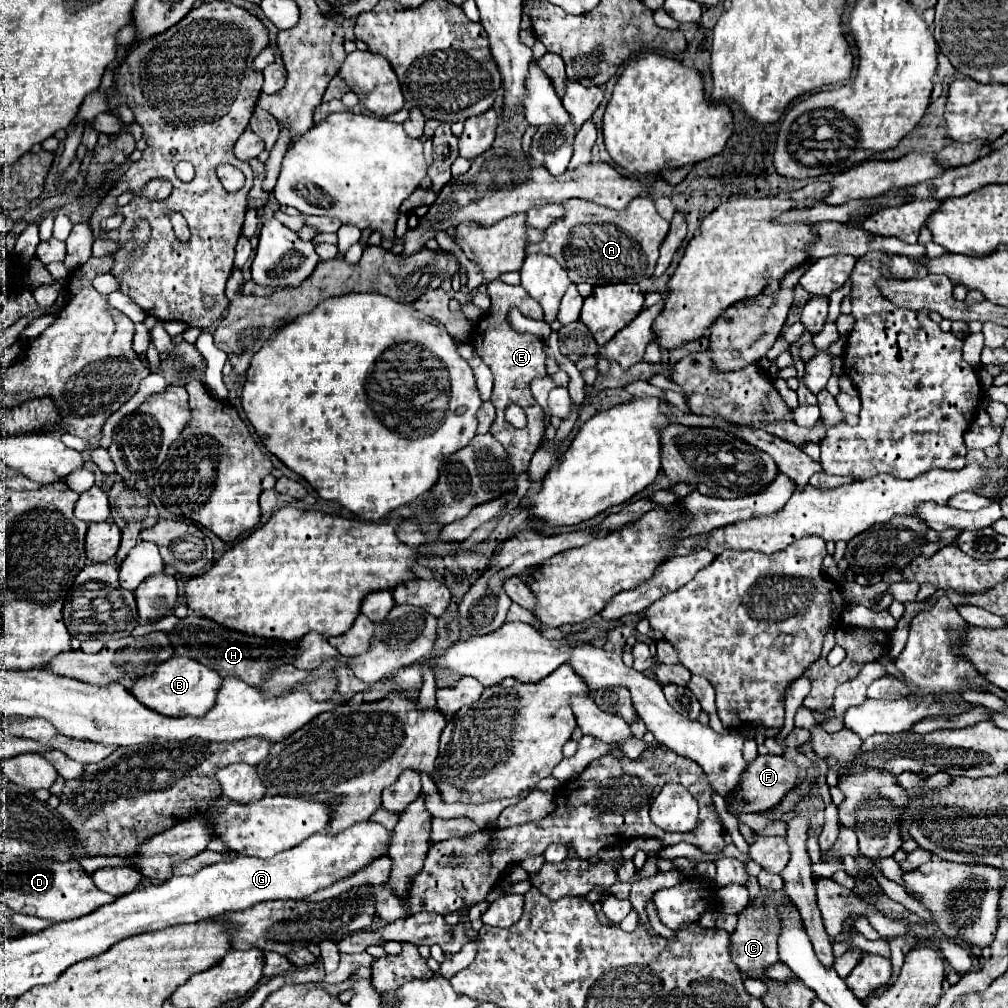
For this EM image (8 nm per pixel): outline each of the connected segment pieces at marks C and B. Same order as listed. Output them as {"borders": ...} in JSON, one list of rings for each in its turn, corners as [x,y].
{"borders":[[[[760,889],[760,893],[756,895],[756,899],[752,901],[752,905],[748,905],[740,915],[738,915],[738,925],[736,931],[730,937],[730,955],[732,961],[738,965],[738,969],[742,973],[746,973],[748,979],[760,979],[764,977],[764,971],[770,965],[780,963],[778,957],[778,937],[782,933],[782,919],[780,919],[780,909],[782,907],[790,907],[796,909],[792,899],[788,899],[788,895],[784,893],[784,889],[776,891],[774,895],[768,889]]],[[[174,655],[168,661],[164,661],[160,667],[156,667],[156,671],[148,677],[138,679],[132,685],[132,695],[144,703],[148,709],[154,709],[162,715],[168,717],[184,717],[184,715],[192,715],[192,717],[200,717],[204,713],[208,713],[218,697],[222,685],[222,677],[214,673],[214,669],[192,661],[188,657],[182,655]]]]}

